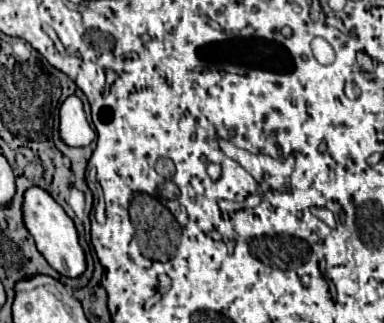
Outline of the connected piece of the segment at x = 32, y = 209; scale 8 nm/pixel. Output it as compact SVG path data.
M32 187L24 193L24 223L30 235L36 241L38 251L44 259L64 277L80 277L86 271L86 255L78 241L78 231L74 221L66 215L66 211L40 187Z

